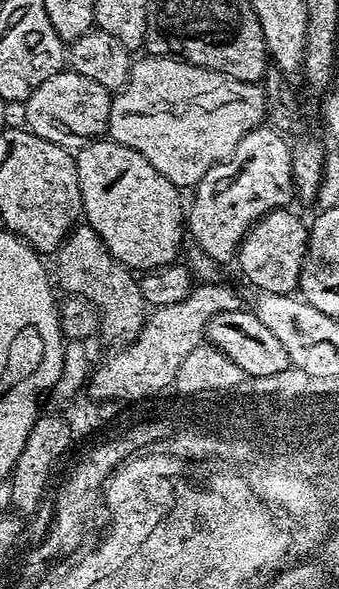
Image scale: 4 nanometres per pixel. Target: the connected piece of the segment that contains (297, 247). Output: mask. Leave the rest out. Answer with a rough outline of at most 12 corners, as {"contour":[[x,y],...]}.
{"contour":[[287,207],[245,234],[238,263],[257,293],[299,289],[307,223]]}

